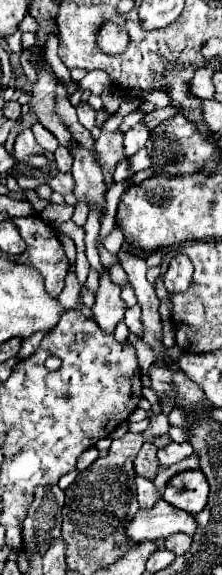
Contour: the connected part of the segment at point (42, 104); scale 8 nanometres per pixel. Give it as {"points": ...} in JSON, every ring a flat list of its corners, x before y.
{"points":[[42,70,38,74,38,82,32,88,32,112,38,116,38,120,60,140,62,146,68,146,68,140,72,140,72,134,64,126,64,122,54,114,54,98,56,98,56,80,48,70]]}

